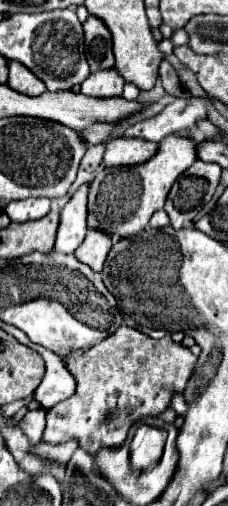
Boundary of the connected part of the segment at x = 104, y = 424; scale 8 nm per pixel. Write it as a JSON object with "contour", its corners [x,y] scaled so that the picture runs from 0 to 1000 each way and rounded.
{"contour":[[[526,644],[509,652],[509,660],[412,680],[404,688],[386,688],[351,700],[272,704],[281,723],[333,751],[333,775],[298,791],[246,798],[237,806],[219,806],[202,814],[202,850],[193,850],[184,870],[211,877],[272,877],[289,870],[333,870],[342,881],[360,881],[404,901],[447,881],[491,881],[491,885],[535,881],[553,874],[561,850],[588,834],[605,834],[640,822],[702,822],[728,806],[746,806],[754,783],[807,775],[807,767],[842,743],[860,711],[868,708],[825,688],[763,676],[746,664],[675,672],[570,644]]]}

